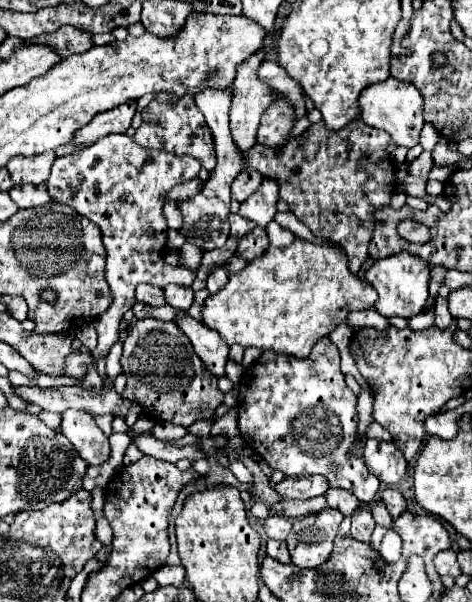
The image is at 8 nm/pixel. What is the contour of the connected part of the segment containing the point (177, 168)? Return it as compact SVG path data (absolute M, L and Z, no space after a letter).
M135 102L121 104L111 112L101 112L99 116L95 116L95 120L91 120L91 124L75 132L73 144L85 150L57 158L47 182L47 192L51 200L71 206L83 218L89 218L101 228L101 238L107 250L105 278L111 288L113 302L111 308L95 320L99 344L91 352L93 366L81 382L83 388L91 388L93 392L99 392L99 388L103 388L103 380L95 364L101 356L109 354L111 346L117 342L123 314L135 304L137 284L147 282L163 288L167 284L191 286L195 280L195 272L191 272L189 268L175 268L163 262L163 204L167 192L173 186L195 178L202 165L191 156L175 156L171 152L143 148L135 144L127 134L113 134L127 132L127 128L131 126L133 110Z

